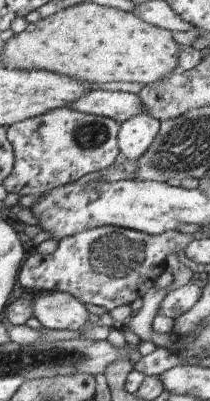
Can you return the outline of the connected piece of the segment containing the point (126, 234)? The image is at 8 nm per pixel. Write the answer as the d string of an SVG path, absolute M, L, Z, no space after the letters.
M117 226L84 229L71 237L60 239L54 253L32 253L18 271L16 279L22 288L31 291L58 291L70 293L82 304L104 307L108 312L123 305L130 305L143 298L166 271L166 257L186 249L194 235L168 231L150 235Z

